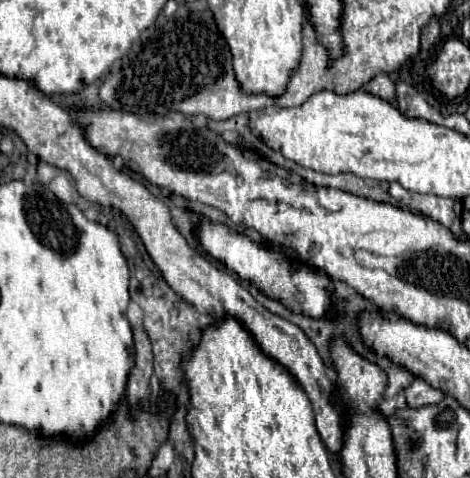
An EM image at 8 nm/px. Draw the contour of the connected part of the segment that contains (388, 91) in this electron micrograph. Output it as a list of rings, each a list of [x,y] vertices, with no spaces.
[[[380,74],[380,76],[376,76],[372,82],[368,82],[368,84],[364,86],[364,90],[368,90],[370,94],[378,94],[380,98],[386,98],[388,102],[394,102],[394,98],[396,98],[394,82],[390,80],[388,74]]]

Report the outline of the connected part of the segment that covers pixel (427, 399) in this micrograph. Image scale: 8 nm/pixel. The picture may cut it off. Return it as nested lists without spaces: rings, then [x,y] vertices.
[[[416,378],[406,388],[406,402],[410,408],[420,408],[426,404],[438,404],[444,398],[444,392],[438,388],[432,388],[424,378]]]

